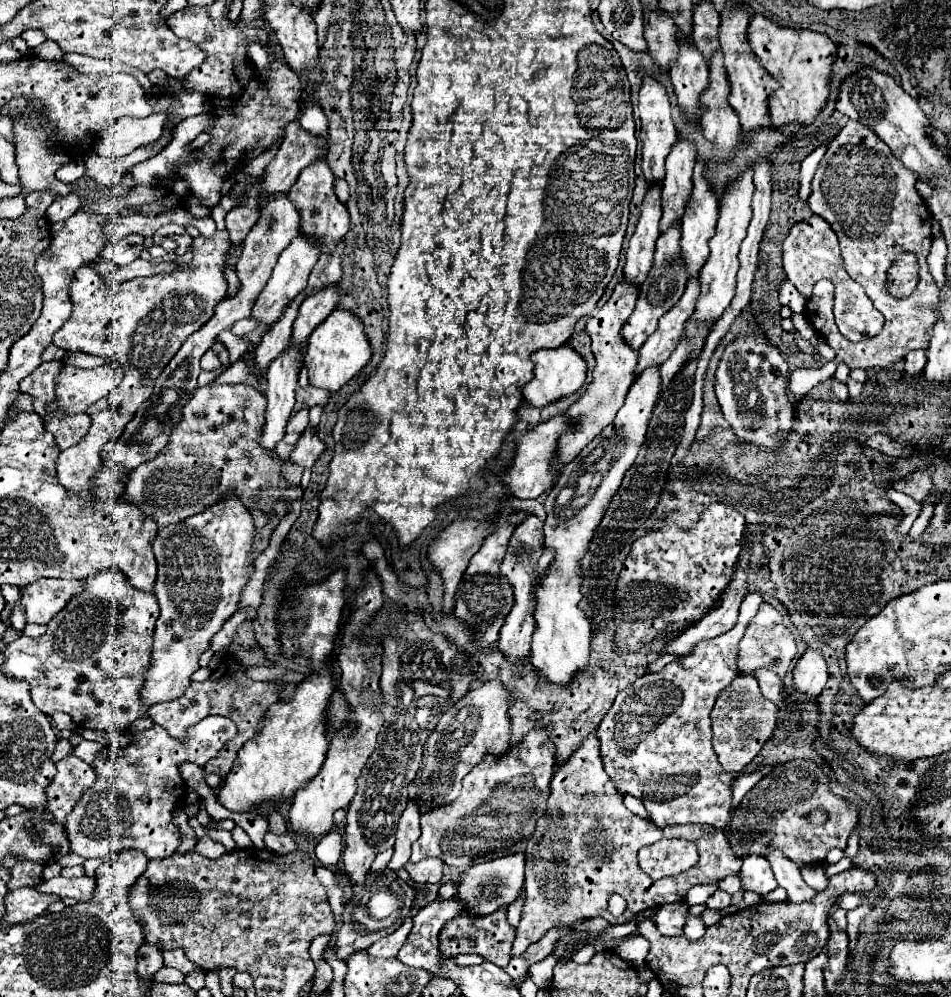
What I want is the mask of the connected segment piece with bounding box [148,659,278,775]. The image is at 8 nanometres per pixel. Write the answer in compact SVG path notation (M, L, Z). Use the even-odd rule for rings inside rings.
M226 659L224 665L216 673L212 673L210 679L206 679L204 683L190 683L190 687L186 689L186 693L182 697L176 697L174 701L152 705L148 709L148 715L152 717L152 721L162 725L170 735L174 735L178 739L186 739L188 727L208 715L222 715L236 723L238 737L234 741L230 741L228 747L224 751L220 751L220 755L216 759L212 759L210 763L204 765L206 773L226 775L230 771L230 767L234 765L234 759L236 759L240 747L258 733L258 723L264 719L266 709L278 701L274 685L250 681L242 675L242 671L244 671L242 665L238 665L234 659Z

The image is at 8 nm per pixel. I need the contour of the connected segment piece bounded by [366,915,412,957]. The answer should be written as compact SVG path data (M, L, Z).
M408 915L408 917L404 919L404 923L402 923L394 933L382 937L380 941L376 941L376 943L374 943L372 947L368 947L366 951L368 951L370 955L374 955L374 957L396 957L396 953L400 951L400 947L402 947L404 941L406 941L410 929L412 929L412 917Z

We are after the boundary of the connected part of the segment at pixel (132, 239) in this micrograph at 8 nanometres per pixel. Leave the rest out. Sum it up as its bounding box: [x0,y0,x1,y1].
[100,235,144,265]

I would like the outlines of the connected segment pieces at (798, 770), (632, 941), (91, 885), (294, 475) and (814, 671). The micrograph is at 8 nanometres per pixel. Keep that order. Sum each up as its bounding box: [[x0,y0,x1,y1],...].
[[728,759,858,863],[614,935,648,965],[38,877,96,901],[282,465,302,485],[792,647,828,699]]

